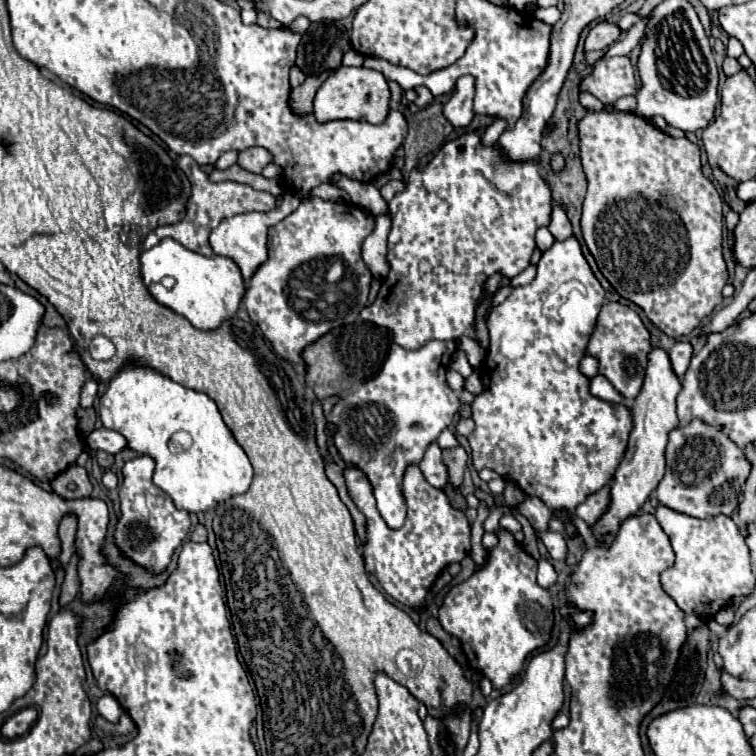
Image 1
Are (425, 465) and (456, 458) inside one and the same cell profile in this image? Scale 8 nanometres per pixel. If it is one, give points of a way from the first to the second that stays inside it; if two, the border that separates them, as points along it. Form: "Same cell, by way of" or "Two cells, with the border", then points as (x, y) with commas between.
Two cells, with the border (443, 451), (443, 461), (449, 468), (449, 477), (451, 479), (451, 483)

